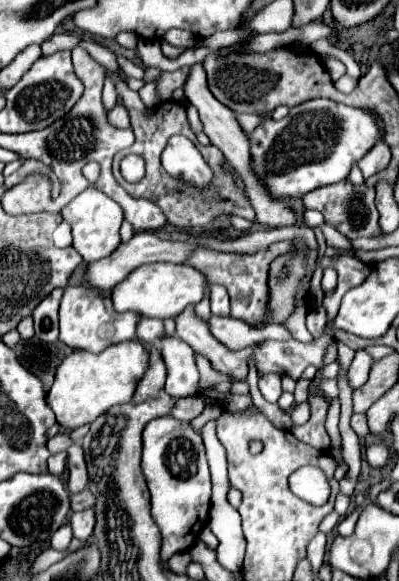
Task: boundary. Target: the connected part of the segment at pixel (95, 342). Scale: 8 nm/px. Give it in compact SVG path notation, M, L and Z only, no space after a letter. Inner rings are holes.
M85 284L67 286L59 304L59 340L75 350L101 352L111 344L133 340L139 320L137 312L115 312L109 294L95 292L95 288L87 288Z

